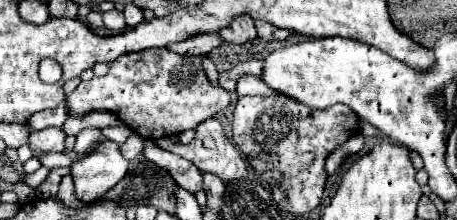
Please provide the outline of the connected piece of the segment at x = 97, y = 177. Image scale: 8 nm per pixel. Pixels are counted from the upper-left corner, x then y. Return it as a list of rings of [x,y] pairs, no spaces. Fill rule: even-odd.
[[[100,141],[86,157],[70,165],[70,177],[74,179],[74,193],[82,203],[92,203],[110,191],[126,173],[128,161],[120,155],[120,147],[114,141]]]

